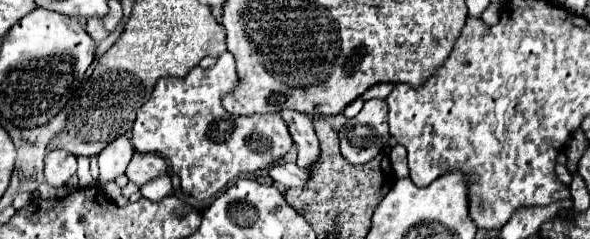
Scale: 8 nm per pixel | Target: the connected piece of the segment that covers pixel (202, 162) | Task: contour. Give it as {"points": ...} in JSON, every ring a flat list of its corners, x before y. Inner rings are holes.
{"points":[[223,52,213,68,197,66,183,78,159,78,151,98,137,112,137,120,133,124,131,142,135,150,141,154,163,156,169,162,171,170,179,176,181,190,197,200,207,200,215,196,225,184,229,184,237,176,259,174,261,170,271,168,273,162,281,160,293,146,293,138,281,114,229,114,221,106,221,100,225,98,225,94,233,92,233,86,237,86,237,66,233,62,233,54]]}

